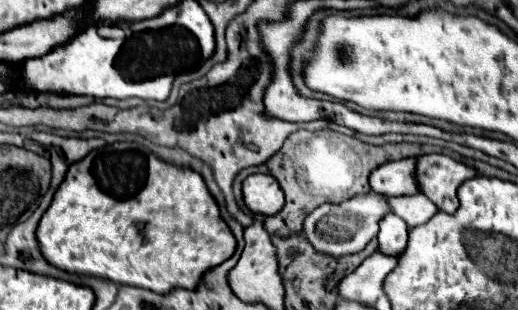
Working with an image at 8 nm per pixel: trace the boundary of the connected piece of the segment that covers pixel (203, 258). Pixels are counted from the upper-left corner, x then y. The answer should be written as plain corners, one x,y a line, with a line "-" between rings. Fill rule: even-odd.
114,143
114,145
104,145
96,151
90,151
84,159
80,159
80,163
72,163
72,167
66,173
66,179
60,183
60,187
52,199
52,205
42,215
40,225
36,229
36,241
38,241
40,253
44,253
44,259
48,263
52,263
52,267
60,267
62,271
76,273
76,275
108,279
116,285
134,285
134,287
150,289
156,293
168,293
176,287
194,289
198,285
200,277
204,275
204,271
208,271
210,267
216,267
222,261
226,261
228,257
232,257
232,253
236,249
234,235
232,235
230,227
224,223
224,219
220,217
220,209
218,209
216,201
208,193
204,179
198,173
192,173
190,169
180,171
178,167
172,167
172,165
166,165
164,161
160,161
152,151
150,151
150,155
140,153
140,151
146,151
146,149
140,147
138,143

